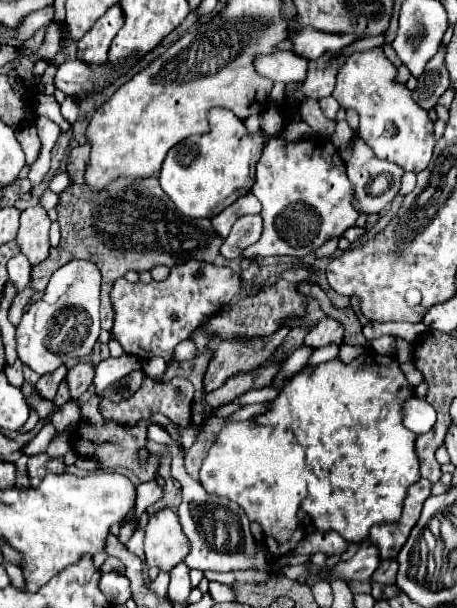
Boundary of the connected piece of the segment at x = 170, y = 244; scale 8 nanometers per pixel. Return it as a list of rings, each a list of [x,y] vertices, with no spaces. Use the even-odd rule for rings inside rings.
[[[80,144],[70,150],[66,172],[70,176],[70,186],[58,194],[58,224],[60,224],[60,244],[50,248],[48,258],[32,270],[34,290],[44,292],[50,274],[56,272],[60,266],[68,264],[70,260],[88,260],[94,262],[102,272],[102,330],[112,330],[114,310],[110,306],[110,288],[112,284],[122,278],[128,270],[152,270],[158,264],[178,266],[188,260],[198,262],[212,262],[218,256],[222,246],[222,238],[212,230],[208,218],[184,218],[172,206],[172,200],[160,190],[158,176],[150,178],[116,178],[104,190],[92,190],[86,180],[84,172],[88,166],[90,144]]]

